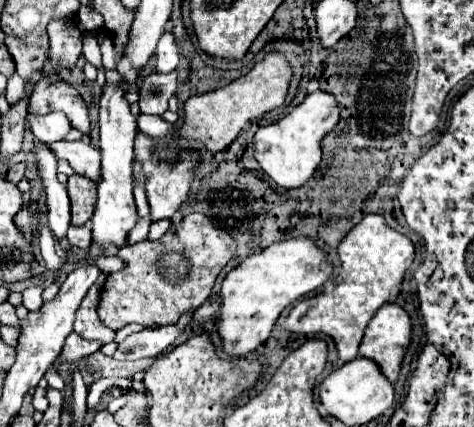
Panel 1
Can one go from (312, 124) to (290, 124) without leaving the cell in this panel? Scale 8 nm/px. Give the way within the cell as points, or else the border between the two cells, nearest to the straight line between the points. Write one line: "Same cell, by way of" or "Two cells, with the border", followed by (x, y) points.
Same cell, by way of (301, 122)

